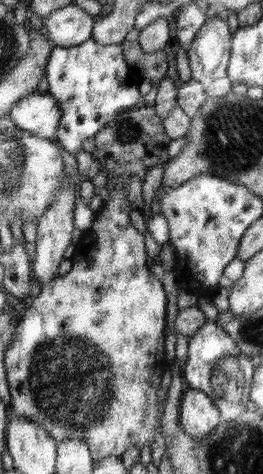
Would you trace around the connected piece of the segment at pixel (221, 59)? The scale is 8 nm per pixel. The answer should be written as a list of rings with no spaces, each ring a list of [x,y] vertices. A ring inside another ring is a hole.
[[[218,16],[206,19],[205,25],[198,31],[197,37],[188,49],[191,76],[204,85],[209,98],[220,98],[231,92],[232,82],[227,75],[230,58],[232,30],[226,20]]]

